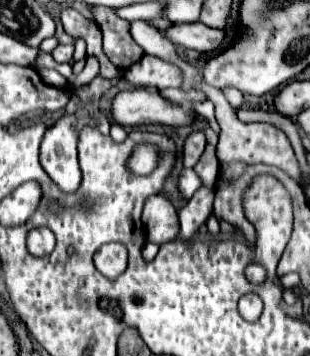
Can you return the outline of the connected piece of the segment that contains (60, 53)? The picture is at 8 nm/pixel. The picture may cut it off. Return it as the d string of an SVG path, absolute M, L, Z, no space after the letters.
M57 45L53 51L57 63L71 63L73 61L73 45Z

